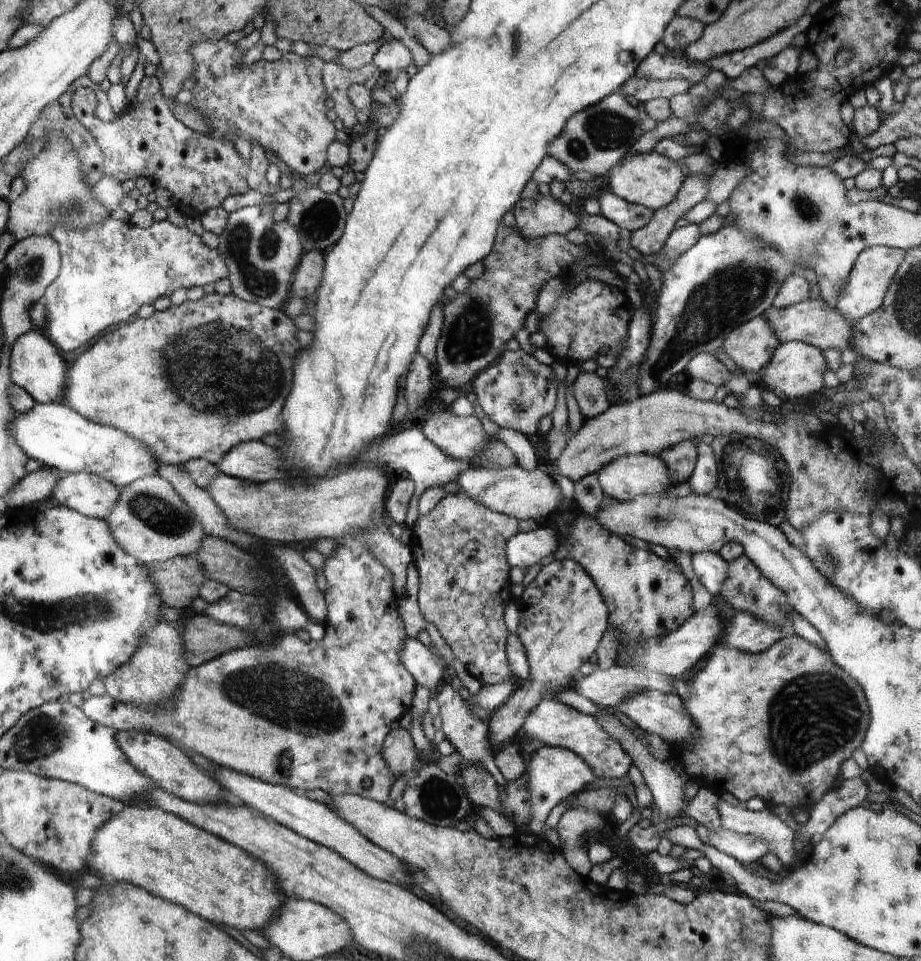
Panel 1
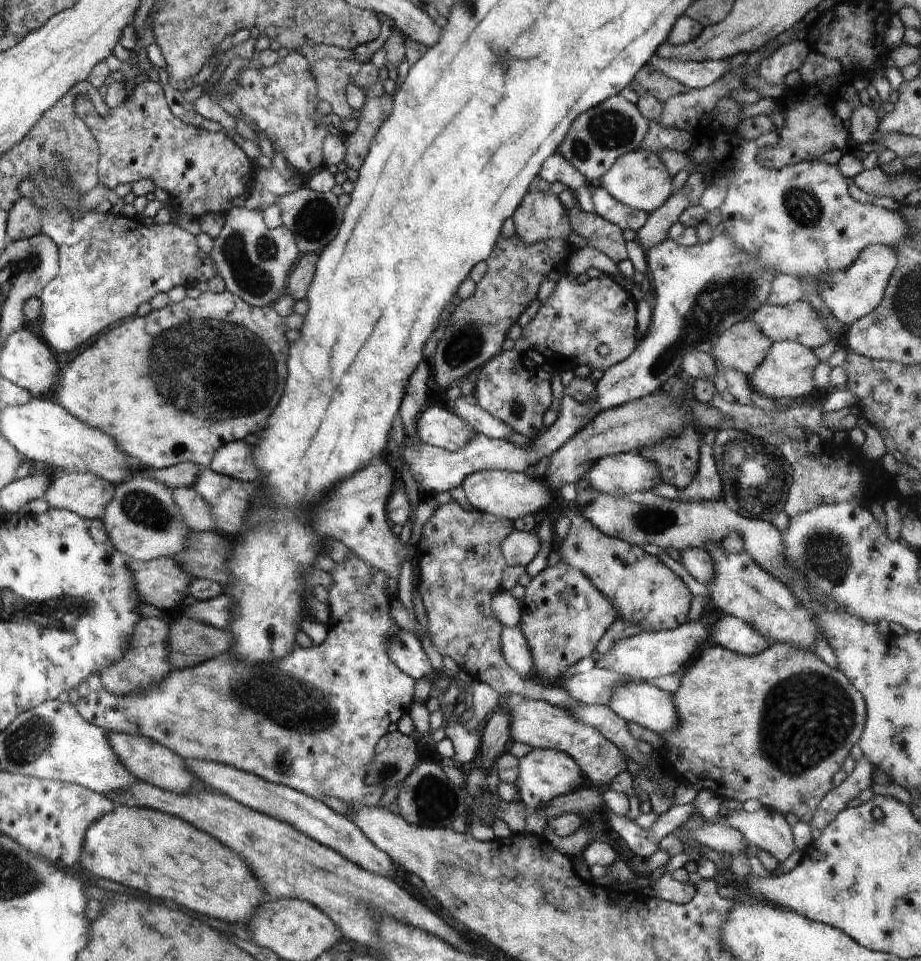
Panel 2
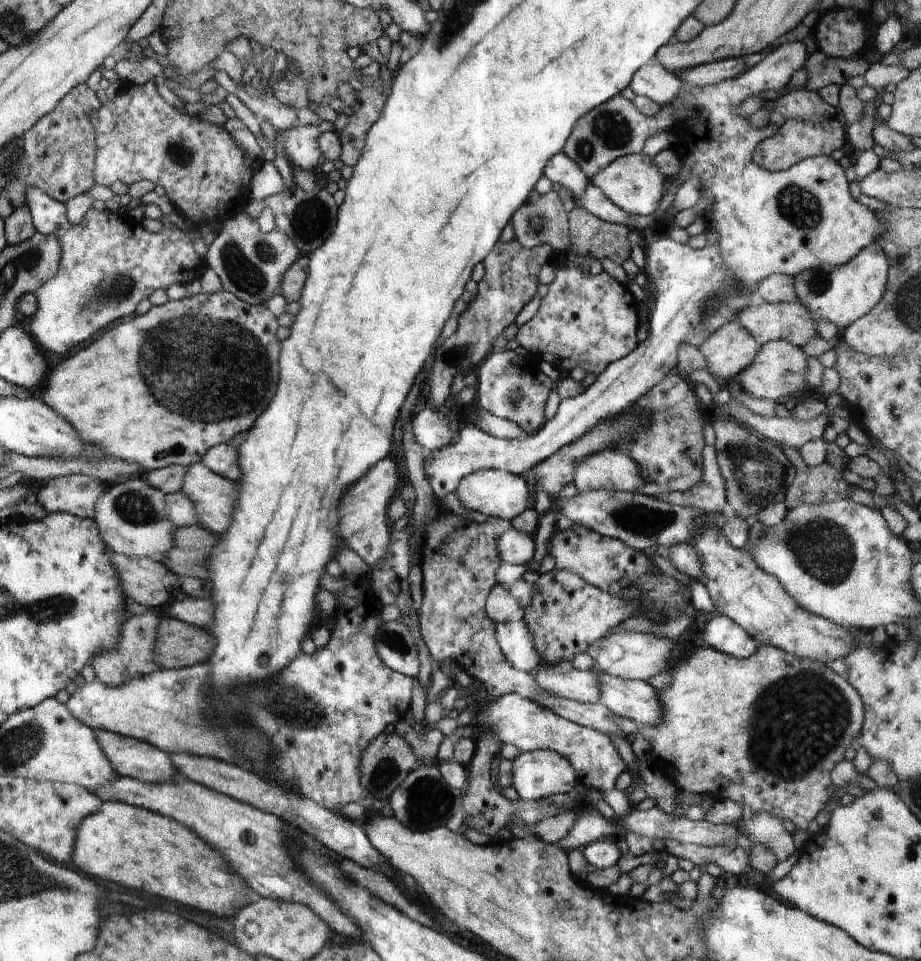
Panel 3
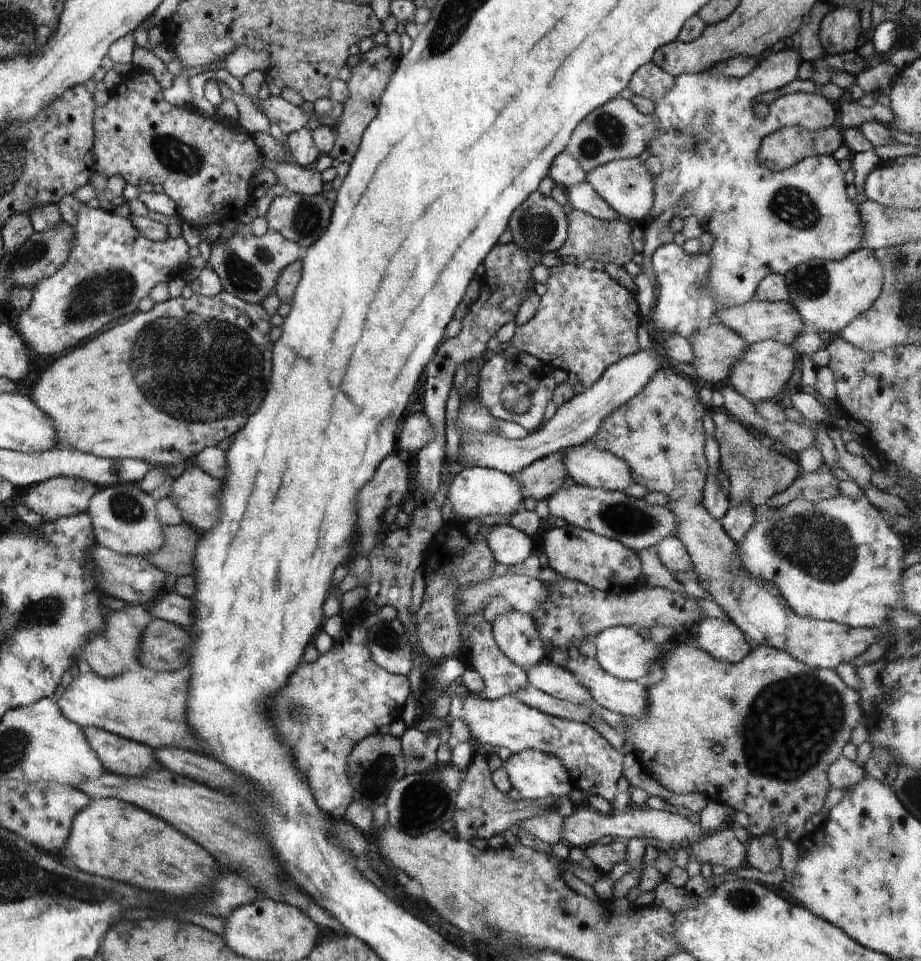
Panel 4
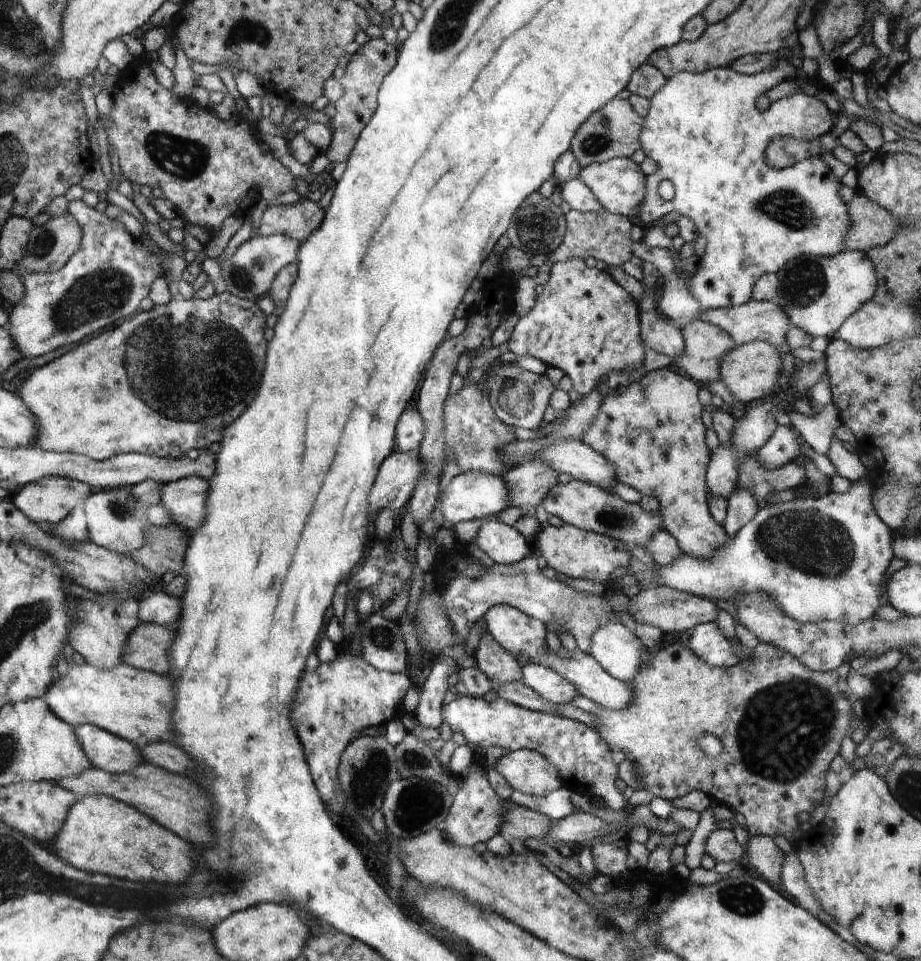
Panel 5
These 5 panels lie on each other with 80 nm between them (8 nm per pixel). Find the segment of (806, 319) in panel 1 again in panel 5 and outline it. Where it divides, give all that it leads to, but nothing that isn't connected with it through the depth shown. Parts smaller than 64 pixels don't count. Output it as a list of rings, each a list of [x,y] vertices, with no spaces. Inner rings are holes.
[[[750,299],[738,306],[721,309],[707,309],[701,312],[700,321],[715,324],[719,329],[726,331],[738,345],[752,341],[766,341],[775,347],[786,342],[786,332],[792,328],[791,320],[787,318],[785,310],[771,301],[757,301]]]

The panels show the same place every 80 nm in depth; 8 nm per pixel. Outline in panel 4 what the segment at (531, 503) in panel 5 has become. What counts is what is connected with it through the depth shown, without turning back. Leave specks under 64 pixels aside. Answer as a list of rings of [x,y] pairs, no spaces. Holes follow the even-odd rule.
[[[567,450],[538,459],[512,475],[522,485],[523,498],[532,496],[538,501],[547,499],[562,488],[564,478],[569,475],[563,461]]]

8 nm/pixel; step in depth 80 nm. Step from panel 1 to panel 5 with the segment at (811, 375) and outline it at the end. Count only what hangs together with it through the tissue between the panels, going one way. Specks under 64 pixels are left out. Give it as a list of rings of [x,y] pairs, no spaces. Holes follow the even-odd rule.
[[[752,341],[743,345],[736,345],[719,362],[722,382],[728,387],[734,398],[744,404],[756,404],[760,400],[770,398],[782,384],[781,372],[782,353],[766,341]]]

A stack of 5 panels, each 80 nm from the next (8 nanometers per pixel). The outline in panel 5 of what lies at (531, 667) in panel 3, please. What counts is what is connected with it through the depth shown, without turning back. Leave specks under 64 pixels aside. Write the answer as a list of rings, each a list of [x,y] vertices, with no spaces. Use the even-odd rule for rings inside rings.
[[[496,605],[485,612],[484,620],[487,631],[494,637],[494,640],[507,650],[520,664],[524,666],[528,663],[540,663],[544,650],[546,649],[546,639],[548,632],[546,625],[540,620],[524,614],[521,610],[508,605]]]

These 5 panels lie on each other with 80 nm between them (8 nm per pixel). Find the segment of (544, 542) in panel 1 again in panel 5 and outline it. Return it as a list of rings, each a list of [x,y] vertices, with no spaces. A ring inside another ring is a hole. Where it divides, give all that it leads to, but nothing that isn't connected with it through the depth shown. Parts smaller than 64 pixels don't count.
[[[494,518],[484,522],[472,543],[477,544],[478,548],[500,566],[517,563],[533,552],[531,544],[523,534],[513,526],[495,521]]]

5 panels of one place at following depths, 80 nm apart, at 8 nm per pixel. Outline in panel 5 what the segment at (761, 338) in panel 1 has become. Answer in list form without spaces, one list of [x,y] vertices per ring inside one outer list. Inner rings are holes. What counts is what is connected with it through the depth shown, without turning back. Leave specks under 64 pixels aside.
[[[700,320],[686,325],[681,333],[685,338],[685,350],[673,360],[673,368],[696,382],[719,381],[721,358],[738,344],[715,324]]]

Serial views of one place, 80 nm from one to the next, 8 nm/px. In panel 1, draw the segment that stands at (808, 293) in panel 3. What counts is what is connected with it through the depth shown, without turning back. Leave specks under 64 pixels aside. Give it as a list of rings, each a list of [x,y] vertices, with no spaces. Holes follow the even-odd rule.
[[[885,245],[870,246],[862,250],[862,253],[856,258],[850,276],[844,284],[844,290],[838,296],[838,302],[834,304],[833,308],[838,310],[842,314],[842,318],[846,318],[846,322],[851,325],[880,308],[888,288],[890,288],[890,282],[892,282],[892,278],[894,278],[903,259],[904,251]]]

